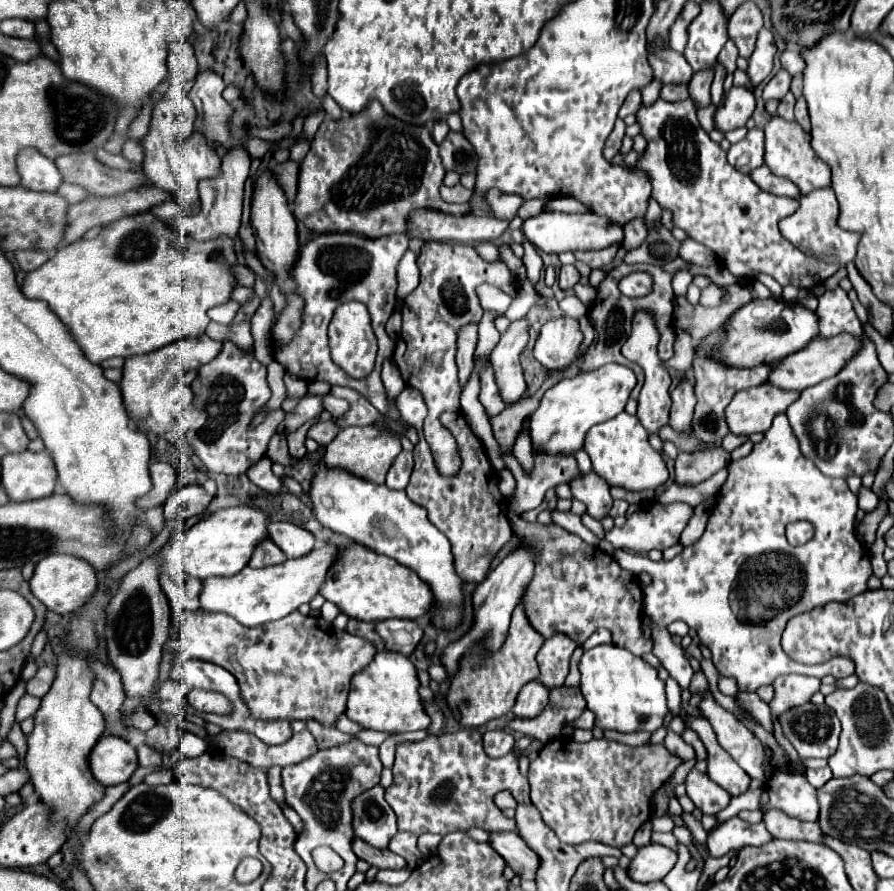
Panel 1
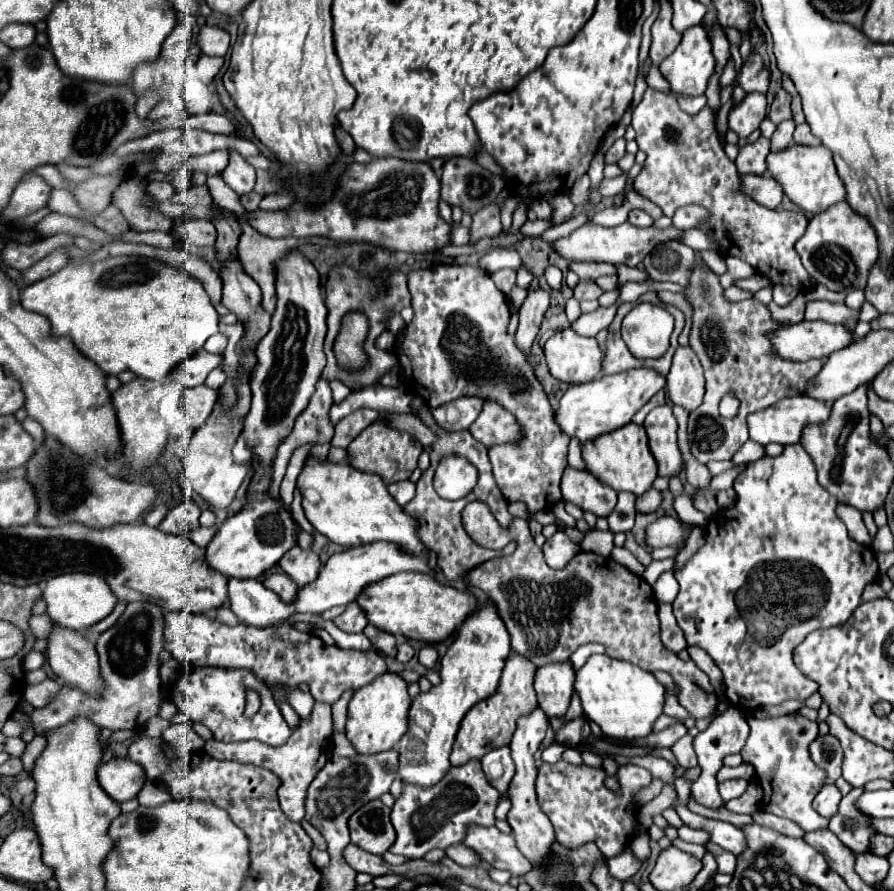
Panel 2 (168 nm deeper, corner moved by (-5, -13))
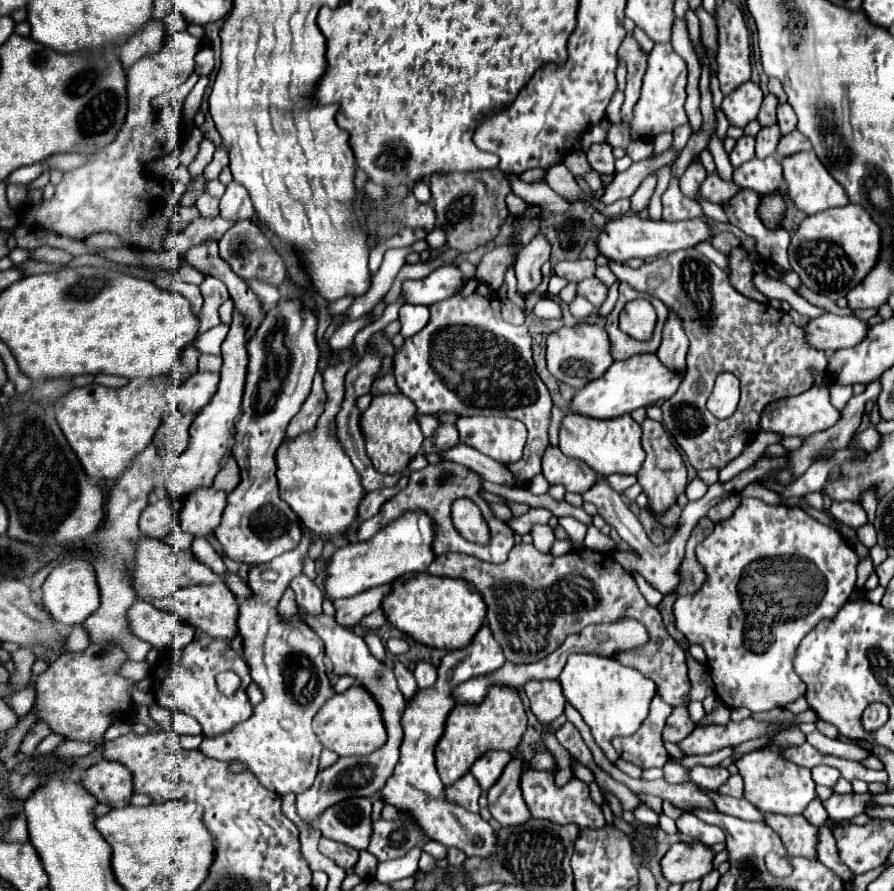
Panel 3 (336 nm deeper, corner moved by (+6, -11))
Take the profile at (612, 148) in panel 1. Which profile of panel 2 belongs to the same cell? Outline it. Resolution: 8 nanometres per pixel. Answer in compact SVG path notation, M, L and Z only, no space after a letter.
M618 138L614 146L606 152L606 164L616 164L624 154L626 154L626 140Z

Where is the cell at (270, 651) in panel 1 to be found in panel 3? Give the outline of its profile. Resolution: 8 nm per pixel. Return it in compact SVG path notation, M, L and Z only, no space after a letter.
M137 600L127 610L127 624L137 638L149 642L157 650L179 650L195 638L195 630L189 624L145 600Z

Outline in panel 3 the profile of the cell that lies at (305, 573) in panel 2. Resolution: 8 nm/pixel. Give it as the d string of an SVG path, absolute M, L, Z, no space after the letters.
M301 574L297 580L293 580L291 588L297 596L297 606L301 608L301 612L305 616L321 616L323 614L323 608L321 608L323 594L305 574Z

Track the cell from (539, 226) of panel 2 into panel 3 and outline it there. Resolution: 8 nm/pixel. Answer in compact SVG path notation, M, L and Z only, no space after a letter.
M673 148L665 150L663 154L659 156L653 156L653 158L645 158L645 160L639 160L639 162L633 162L629 170L621 172L615 176L615 180L605 188L605 194L601 196L601 202L605 204L613 204L615 200L619 198L631 198L633 192L637 190L637 186L651 174L655 174L659 168L663 166L669 166L675 162L679 152L675 152Z

